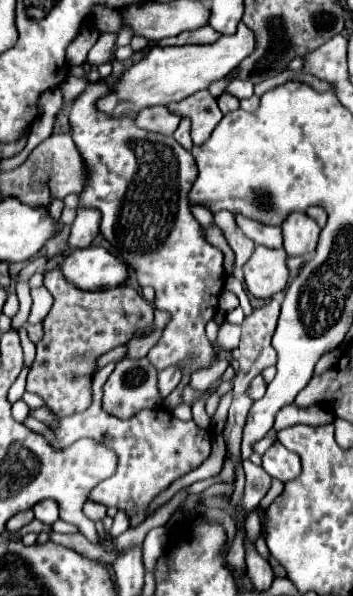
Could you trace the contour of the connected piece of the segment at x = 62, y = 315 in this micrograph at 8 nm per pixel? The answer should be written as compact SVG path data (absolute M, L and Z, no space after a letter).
M46 270L44 286L52 294L54 304L44 320L44 338L36 344L38 354L28 372L26 390L42 396L54 414L70 416L90 406L90 380L96 370L96 358L124 344L124 334L148 328L154 308L130 286L86 292L68 282L60 270Z

